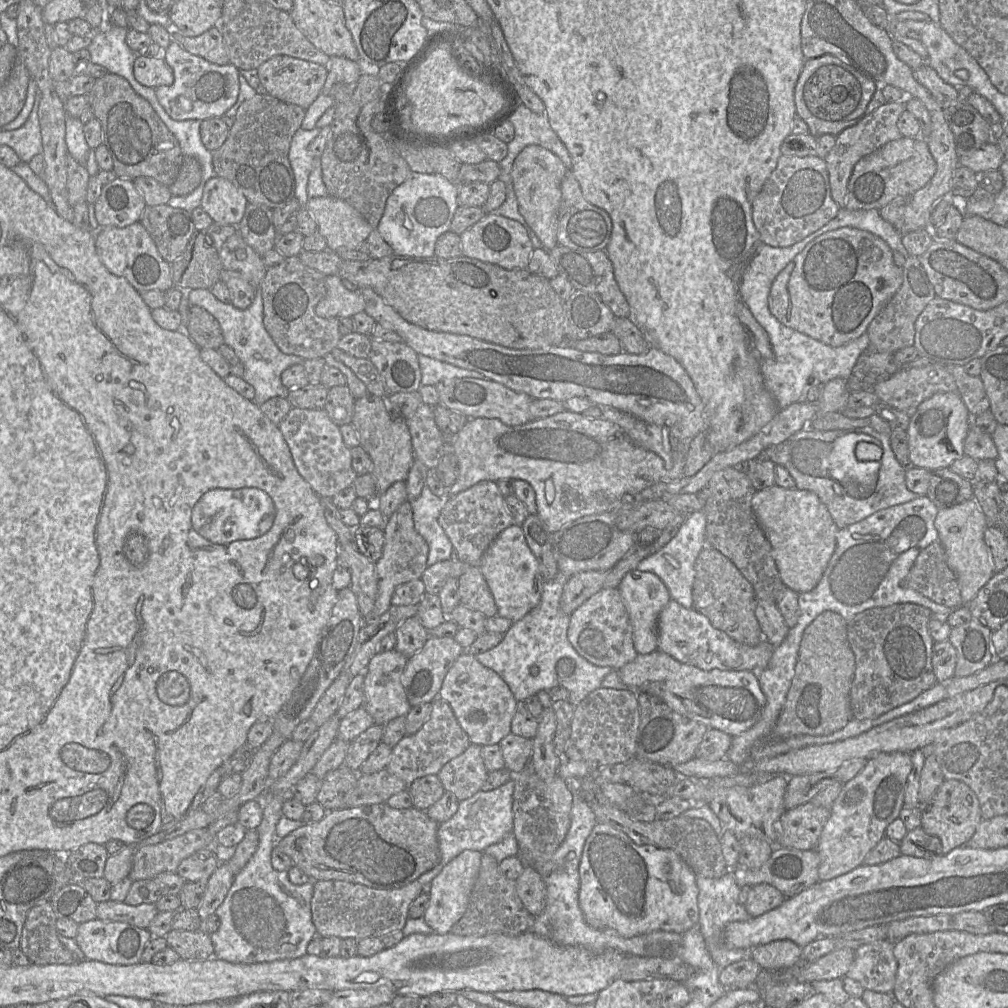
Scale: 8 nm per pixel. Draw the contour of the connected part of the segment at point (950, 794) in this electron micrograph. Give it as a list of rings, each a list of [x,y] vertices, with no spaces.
[[[945,780],[929,801],[919,807],[922,812],[921,827],[941,842],[941,853],[946,855],[955,848],[967,845],[982,821],[979,800],[974,791],[958,780]]]

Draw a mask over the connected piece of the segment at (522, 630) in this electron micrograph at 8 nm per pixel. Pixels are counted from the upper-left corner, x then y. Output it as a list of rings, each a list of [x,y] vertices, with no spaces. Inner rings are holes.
[[[558,572],[554,579],[544,582],[539,604],[513,623],[497,646],[473,655],[478,662],[496,672],[506,682],[518,702],[524,702],[541,691],[562,687],[569,692],[568,702],[576,707],[591,692],[601,688],[603,679],[615,671],[611,667],[591,664],[569,642],[567,632],[570,615],[560,608],[567,580],[567,576]]]

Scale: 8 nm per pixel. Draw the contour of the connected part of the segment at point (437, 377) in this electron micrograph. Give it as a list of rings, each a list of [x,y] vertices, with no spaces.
[[[419,354],[418,361],[421,370],[421,384],[423,386],[436,386],[437,384],[446,380],[467,377],[487,379],[479,372],[460,368],[425,355]]]

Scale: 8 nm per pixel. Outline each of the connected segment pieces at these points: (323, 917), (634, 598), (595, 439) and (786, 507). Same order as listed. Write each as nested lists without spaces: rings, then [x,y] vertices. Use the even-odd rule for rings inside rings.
[[[339,880],[314,881],[311,912],[316,935],[321,938],[336,936],[360,940],[368,937],[381,938],[402,930],[409,918],[410,905],[426,888],[418,880],[401,888],[387,890]]]
[[[638,569],[626,573],[617,587],[633,631],[633,644],[638,654],[650,654],[658,649],[658,618],[671,597],[662,580],[651,572]]]
[[[568,410],[556,413],[552,416],[532,420],[523,425],[508,426],[499,419],[494,418],[474,418],[468,419],[463,428],[457,433],[453,441],[449,444],[450,450],[458,461],[458,476],[456,481],[448,489],[448,496],[455,496],[458,493],[470,488],[481,481],[499,481],[501,479],[521,479],[527,481],[534,489],[536,495],[536,514],[544,522],[551,533],[559,531],[564,525],[588,515],[602,514],[613,509],[620,509],[620,500],[625,494],[636,494],[656,483],[670,482],[676,479],[666,478],[670,469],[665,466],[664,460],[656,453],[648,451],[636,445],[616,424],[602,419],[591,419],[581,413]]]
[[[775,484],[770,488],[755,493],[752,498],[752,508],[771,544],[782,582],[796,593],[813,590],[821,580],[829,560],[835,551],[836,536],[839,530],[826,506],[813,492],[797,488],[786,489]]]

